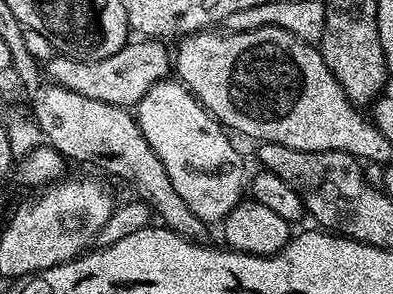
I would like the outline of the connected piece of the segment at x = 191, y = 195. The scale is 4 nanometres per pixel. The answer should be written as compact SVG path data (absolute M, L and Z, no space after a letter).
M173 78L158 80L147 94L135 106L135 117L141 128L142 136L153 148L159 162L166 168L170 180L175 186L176 193L187 202L191 213L198 216L206 225L224 221L232 208L240 204L243 193L247 188L247 176L245 180L245 164L237 153L235 145L229 141L230 133L223 125L200 103L183 83Z

